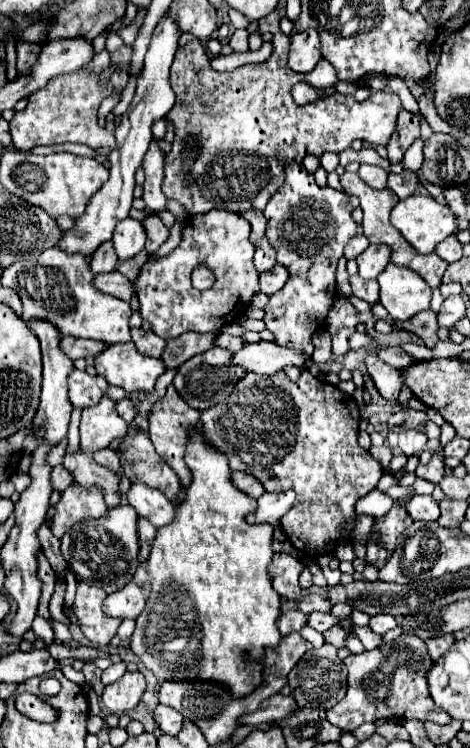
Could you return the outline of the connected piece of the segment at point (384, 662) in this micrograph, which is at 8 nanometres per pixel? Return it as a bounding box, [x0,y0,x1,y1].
[326,634,452,732]

